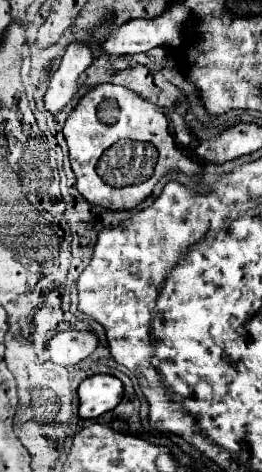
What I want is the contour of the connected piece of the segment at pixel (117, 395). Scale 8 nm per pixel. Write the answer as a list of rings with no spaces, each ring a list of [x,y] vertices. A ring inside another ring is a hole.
[[[92,375],[78,387],[82,419],[96,419],[106,411],[112,411],[122,401],[122,381],[112,375]]]

